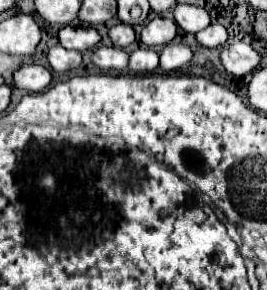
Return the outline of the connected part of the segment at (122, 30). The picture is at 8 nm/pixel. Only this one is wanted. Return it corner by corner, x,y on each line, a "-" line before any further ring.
123,22
117,24
117,26
113,26
109,30
109,36
111,36
113,44
121,46
121,48
131,46
135,42
135,30
133,30
133,26
131,24
123,24

